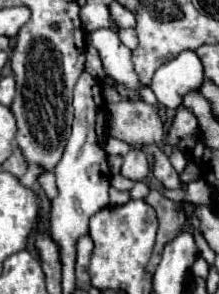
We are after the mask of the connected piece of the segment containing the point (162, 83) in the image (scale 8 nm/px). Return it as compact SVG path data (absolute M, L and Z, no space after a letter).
M183 50L179 56L175 56L171 62L163 64L149 84L149 88L155 92L157 100L165 108L179 108L183 96L199 88L203 82L203 64L195 50Z

